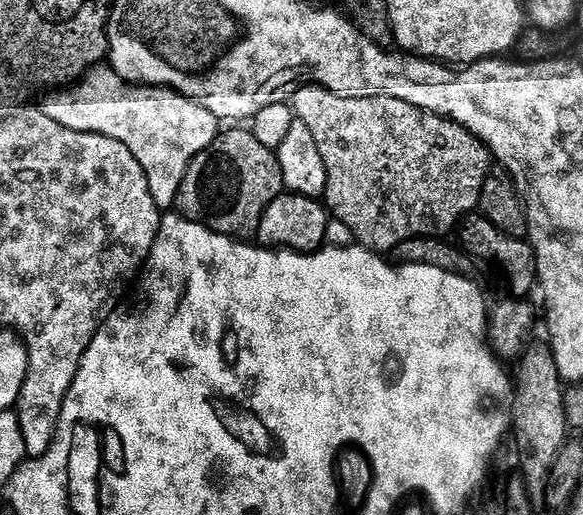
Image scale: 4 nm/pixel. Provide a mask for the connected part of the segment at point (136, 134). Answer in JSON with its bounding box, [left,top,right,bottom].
[39,64,219,211]

